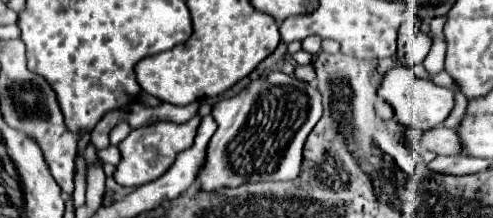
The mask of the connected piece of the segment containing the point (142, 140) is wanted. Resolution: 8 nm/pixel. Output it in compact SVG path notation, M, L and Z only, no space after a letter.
M193 117L191 121L181 123L181 125L177 125L177 123L155 123L151 127L133 129L127 135L127 139L123 139L117 145L121 151L121 161L113 173L115 181L123 187L139 187L139 185L145 185L145 183L161 177L173 165L175 157L193 145L197 125L199 125L199 117Z

